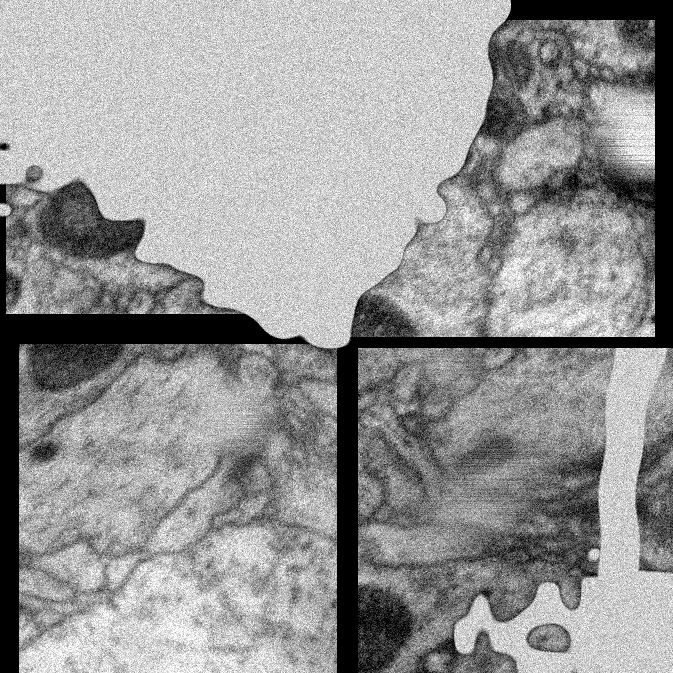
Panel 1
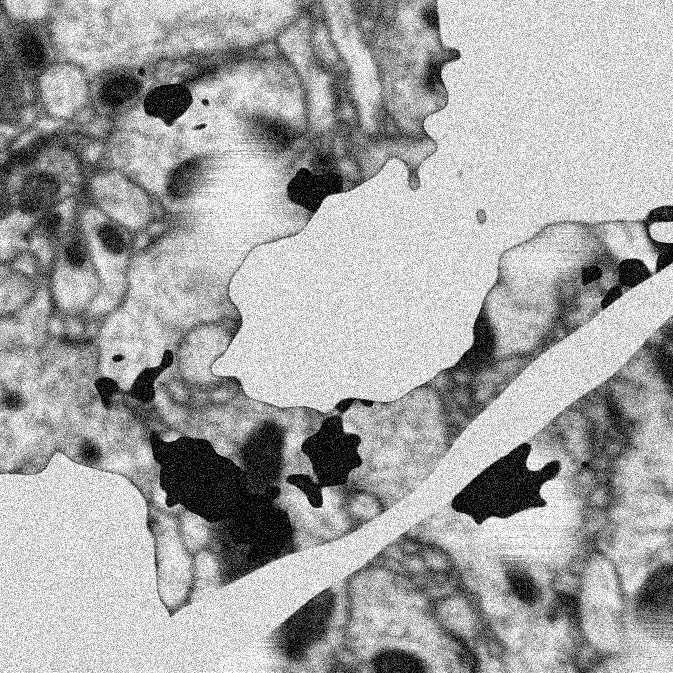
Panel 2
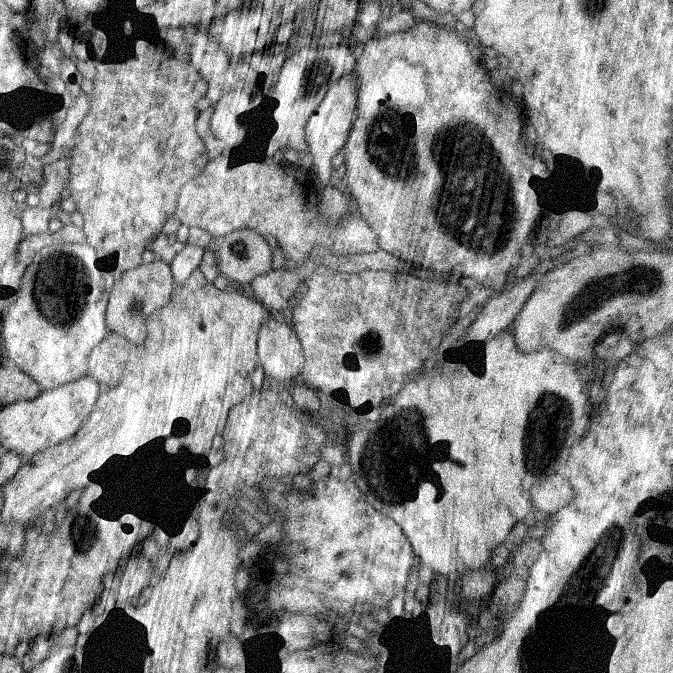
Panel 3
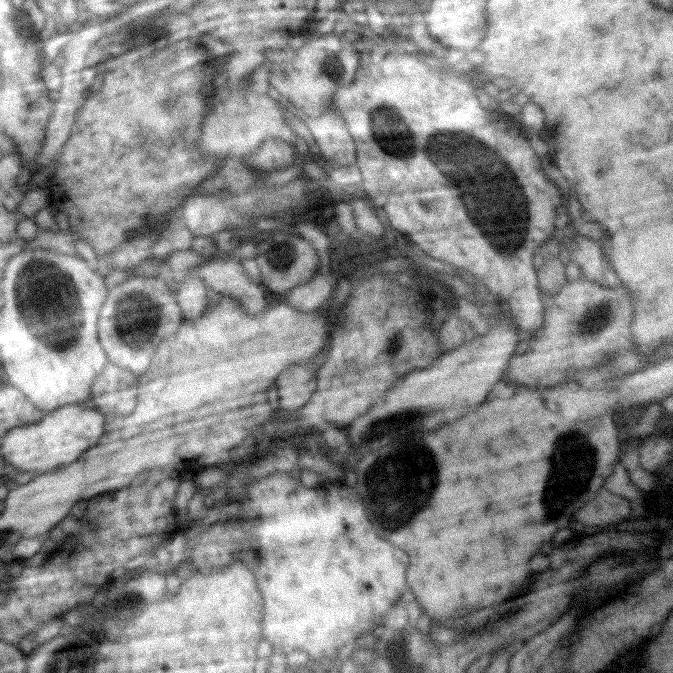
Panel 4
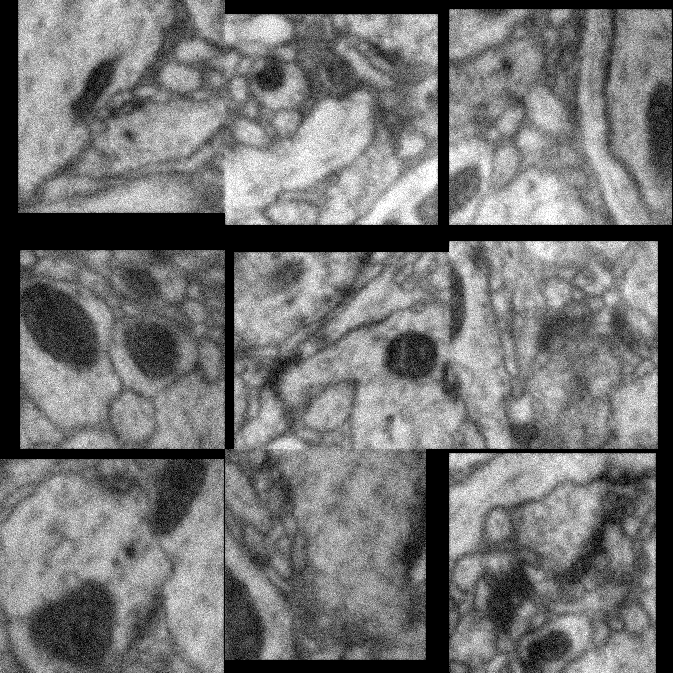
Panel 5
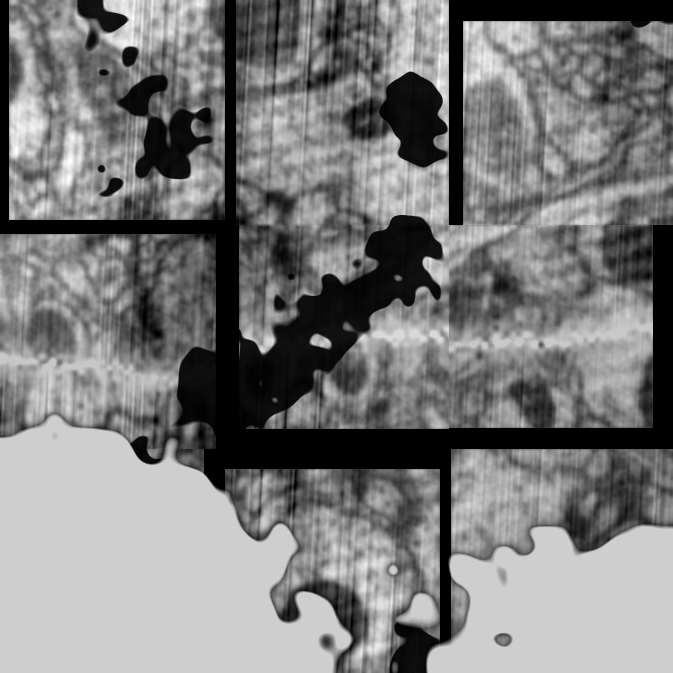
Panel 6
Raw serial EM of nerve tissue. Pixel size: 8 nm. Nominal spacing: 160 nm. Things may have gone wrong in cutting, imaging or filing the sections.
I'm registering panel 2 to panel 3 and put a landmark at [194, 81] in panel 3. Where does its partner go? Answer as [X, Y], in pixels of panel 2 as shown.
[30, 322]

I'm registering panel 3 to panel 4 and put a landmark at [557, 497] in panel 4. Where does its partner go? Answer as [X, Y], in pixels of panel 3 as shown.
[537, 486]

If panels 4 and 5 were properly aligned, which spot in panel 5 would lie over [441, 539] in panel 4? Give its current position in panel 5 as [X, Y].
[202, 539]

